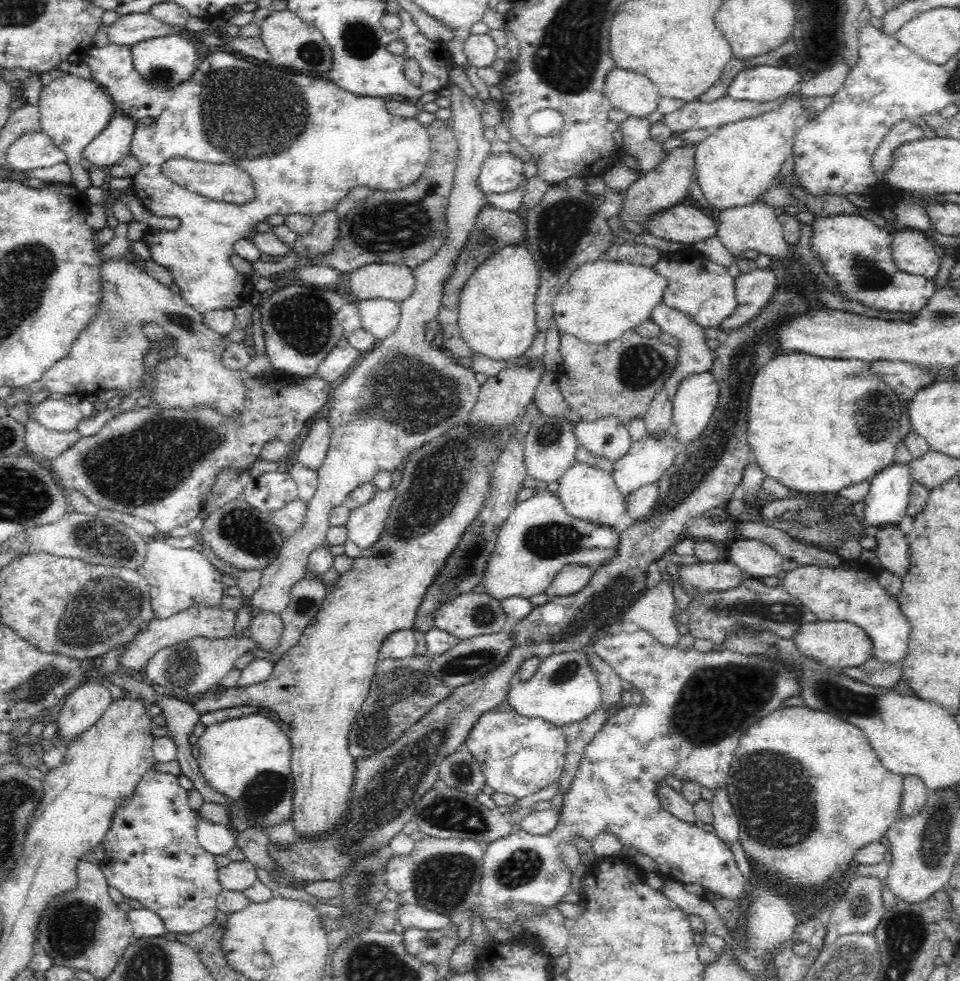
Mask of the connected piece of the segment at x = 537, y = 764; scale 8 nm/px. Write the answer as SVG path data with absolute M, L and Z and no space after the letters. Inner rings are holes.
M512 710L481 714L463 744L476 759L486 788L510 794L516 800L554 784L566 764L567 742L560 727L543 718L526 718Z

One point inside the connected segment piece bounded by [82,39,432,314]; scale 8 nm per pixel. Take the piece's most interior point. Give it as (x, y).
(305, 142)

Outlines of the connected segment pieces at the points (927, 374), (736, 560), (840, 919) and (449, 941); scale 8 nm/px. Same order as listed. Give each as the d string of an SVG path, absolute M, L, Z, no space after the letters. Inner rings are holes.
M878 359L868 362L869 368L873 370L882 380L894 390L899 402L910 400L920 388L926 387L936 380L936 369L924 369L918 365L910 365L904 361L886 361Z
M736 538L727 553L729 562L749 578L774 577L782 570L783 557L759 540Z
M851 874L844 896L840 898L840 902L832 910L832 916L826 928L826 936L822 940L822 948L818 950L816 959L825 948L832 946L841 936L849 934L872 934L874 928L878 926L878 922L882 918L883 902L880 887L883 883L878 878Z
M414 927L402 933L405 950L423 962L434 962L442 952L454 949L456 940L440 930L420 930Z

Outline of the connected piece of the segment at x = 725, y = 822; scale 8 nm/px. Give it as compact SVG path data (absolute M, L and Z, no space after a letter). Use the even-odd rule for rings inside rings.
M718 787L714 790L714 797L711 800L712 810L714 813L714 820L712 827L714 827L713 834L724 843L731 847L733 844L739 842L739 824L736 818L736 813L730 805L726 789Z

